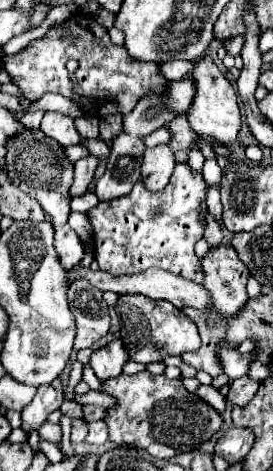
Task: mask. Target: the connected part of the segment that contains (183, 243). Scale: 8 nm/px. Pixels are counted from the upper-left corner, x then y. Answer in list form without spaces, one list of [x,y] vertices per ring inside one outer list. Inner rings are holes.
[[[176,163],[170,183],[162,191],[152,193],[138,181],[132,193],[100,201],[86,213],[94,229],[94,259],[102,271],[112,275],[138,273],[156,267],[202,283],[202,265],[194,253],[194,245],[204,235],[204,209],[206,183],[202,173],[192,171],[184,163]]]

